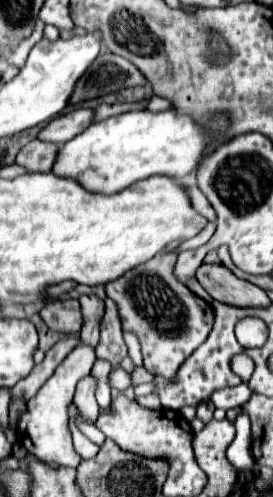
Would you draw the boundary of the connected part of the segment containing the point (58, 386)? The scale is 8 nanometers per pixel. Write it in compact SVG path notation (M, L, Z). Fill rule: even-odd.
M77 345L63 361L61 365L55 369L55 373L49 377L49 381L39 389L39 393L27 401L27 409L21 417L21 423L25 425L27 435L23 433L23 445L27 439L31 441L51 441L51 447L59 449L59 455L53 459L49 457L49 463L59 463L59 465L67 465L67 467L77 467L79 465L79 455L73 449L71 443L71 431L67 427L69 423L69 405L75 393L75 385L79 383L79 379L87 377L91 373L91 367L95 363L95 351L87 345Z

